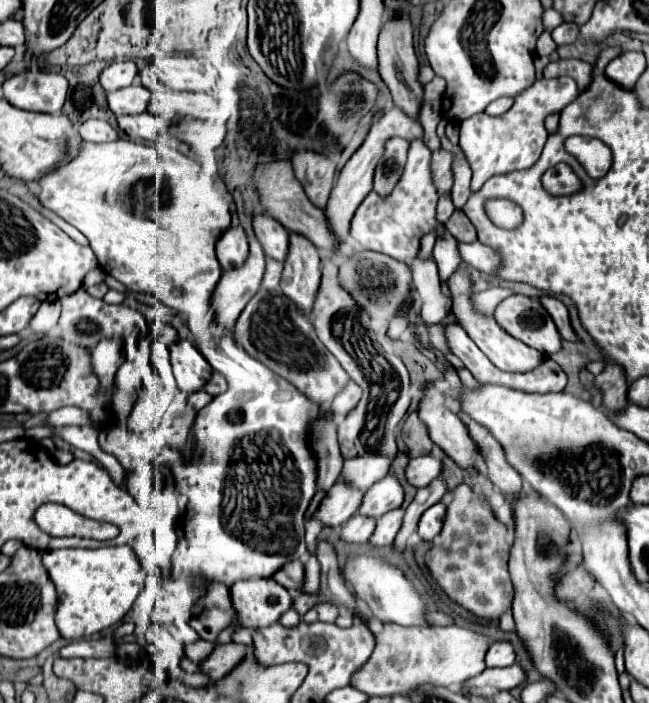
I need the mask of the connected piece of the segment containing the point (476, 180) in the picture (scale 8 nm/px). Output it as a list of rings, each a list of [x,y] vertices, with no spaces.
[[[561,76],[553,80],[541,78],[529,90],[519,94],[511,110],[507,110],[505,114],[497,118],[491,118],[487,114],[475,114],[463,120],[459,124],[459,146],[467,154],[469,166],[473,170],[471,192],[477,192],[491,176],[531,168],[539,160],[547,140],[547,130],[543,126],[545,116],[551,112],[561,112],[577,96],[579,96],[577,82],[571,80],[569,76]]]

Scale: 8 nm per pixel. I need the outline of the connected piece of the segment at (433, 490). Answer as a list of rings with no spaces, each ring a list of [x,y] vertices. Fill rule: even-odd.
[[[443,476],[435,478],[429,486],[417,490],[415,500],[407,506],[405,520],[403,520],[403,528],[401,528],[399,536],[395,538],[395,546],[397,546],[397,548],[405,548],[407,538],[417,530],[417,524],[419,524],[421,514],[423,514],[427,508],[431,508],[433,504],[437,504],[437,502],[443,498],[445,492],[447,492],[447,482],[443,480]]]

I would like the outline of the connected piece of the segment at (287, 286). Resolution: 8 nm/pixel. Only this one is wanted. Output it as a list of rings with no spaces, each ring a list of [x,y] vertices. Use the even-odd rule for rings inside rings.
[[[291,234],[289,256],[283,266],[281,292],[295,302],[301,314],[311,318],[313,302],[317,300],[317,290],[321,284],[319,250],[307,238]]]

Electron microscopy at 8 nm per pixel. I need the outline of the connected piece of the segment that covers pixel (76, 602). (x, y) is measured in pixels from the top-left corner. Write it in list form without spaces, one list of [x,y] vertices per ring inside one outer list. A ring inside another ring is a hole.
[[[61,548],[43,552],[43,566],[57,588],[57,628],[65,640],[93,636],[117,624],[133,606],[145,584],[145,570],[133,548]]]

